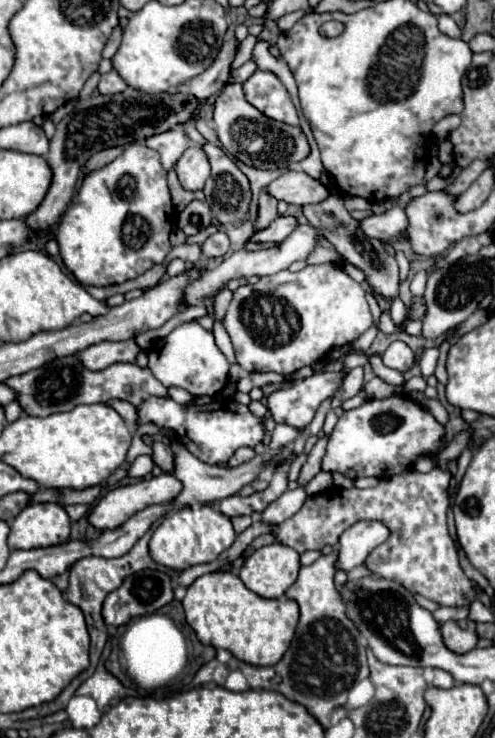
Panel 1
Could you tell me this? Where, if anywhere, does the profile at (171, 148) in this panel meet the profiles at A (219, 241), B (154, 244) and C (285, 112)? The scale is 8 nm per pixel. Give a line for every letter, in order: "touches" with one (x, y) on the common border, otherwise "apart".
A: apart
B: touches (157, 154)
C: apart

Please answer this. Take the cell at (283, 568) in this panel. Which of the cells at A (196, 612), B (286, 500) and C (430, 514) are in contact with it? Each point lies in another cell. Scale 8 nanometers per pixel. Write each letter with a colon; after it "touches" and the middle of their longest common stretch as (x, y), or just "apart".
A: touches (256, 593)
B: apart
C: touches (289, 547)

